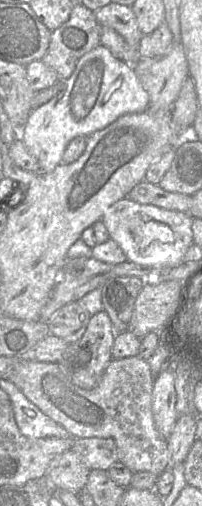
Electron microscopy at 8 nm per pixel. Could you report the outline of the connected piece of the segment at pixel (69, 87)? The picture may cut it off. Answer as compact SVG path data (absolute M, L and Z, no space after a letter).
M100 44L78 60L75 70L63 81L63 89L56 96L30 113L25 126L17 135L17 140L21 140L28 153L38 161L38 173L48 173L61 163L68 143L75 137L89 136L104 129L122 115L141 113L148 107L149 95L140 83L133 66L115 57L108 48Z

